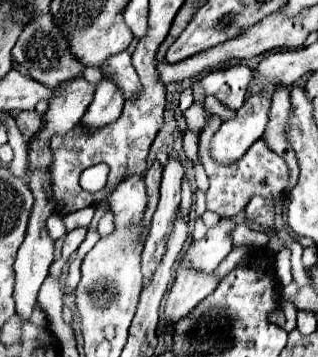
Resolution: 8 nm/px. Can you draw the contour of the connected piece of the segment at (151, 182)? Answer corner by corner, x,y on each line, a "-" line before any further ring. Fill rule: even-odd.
158,161
152,163
152,167
146,171
144,175
144,183
146,183
146,191
148,191
148,207
144,211
144,227
150,227
150,219
156,211
158,205
158,189
160,189
160,179
162,179
162,165

